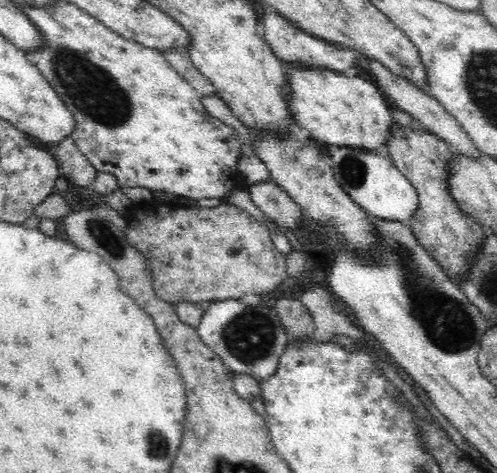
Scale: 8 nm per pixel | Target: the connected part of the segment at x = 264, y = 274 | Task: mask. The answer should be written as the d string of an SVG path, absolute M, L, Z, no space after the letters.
M148 199L140 206L132 206L124 216L127 221L126 239L146 257L154 292L163 301L172 304L181 300L200 303L239 299L244 294L267 296L288 276L286 256L275 247L268 227L232 203L221 202L212 208L175 208L160 200Z

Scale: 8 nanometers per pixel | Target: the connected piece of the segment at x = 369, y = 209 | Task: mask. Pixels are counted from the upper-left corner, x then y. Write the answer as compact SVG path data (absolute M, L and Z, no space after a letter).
M348 146L325 147L324 150L331 157L331 167L336 180L368 216L402 222L405 225L408 225L410 220L414 220L414 214L418 210L416 189L400 172L391 158L370 150L360 150Z

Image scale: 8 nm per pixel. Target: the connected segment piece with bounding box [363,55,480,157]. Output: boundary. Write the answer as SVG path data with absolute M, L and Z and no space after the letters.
M364 55L364 60L368 62L368 68L370 68L370 74L374 78L374 82L378 84L380 91L383 95L394 102L401 111L405 111L408 115L418 120L424 129L435 134L436 137L444 140L450 145L454 153L460 153L460 155L466 155L468 157L479 157L480 150L476 149L476 146L471 142L471 139L467 136L467 132L462 130L458 120L453 117L442 107L442 104L429 95L427 92L423 92L416 84L404 79L402 76L393 74L390 69L379 63L378 60L370 59L370 57Z

